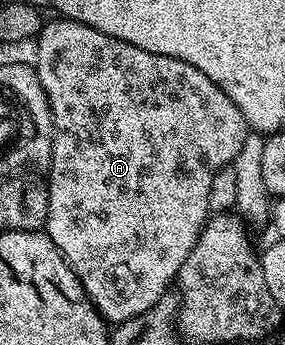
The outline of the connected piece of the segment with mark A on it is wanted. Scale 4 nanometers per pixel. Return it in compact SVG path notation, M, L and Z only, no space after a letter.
M55 17L55 20L44 22L39 30L35 47L33 66L41 81L41 89L45 89L49 109L51 110L51 176L45 179L47 188L47 226L45 234L57 245L57 249L65 257L65 261L77 273L85 293L91 298L91 304L99 310L108 324L118 325L145 313L153 301L157 301L176 282L181 265L185 265L185 257L197 245L203 226L207 224L211 206L209 205L209 185L213 185L213 177L223 167L234 164L237 153L249 132L245 117L229 97L201 69L193 69L185 61L177 57L165 57L161 53L149 53L149 49L137 49L137 45L129 45L129 41L121 41L117 37L109 37L81 21Z

